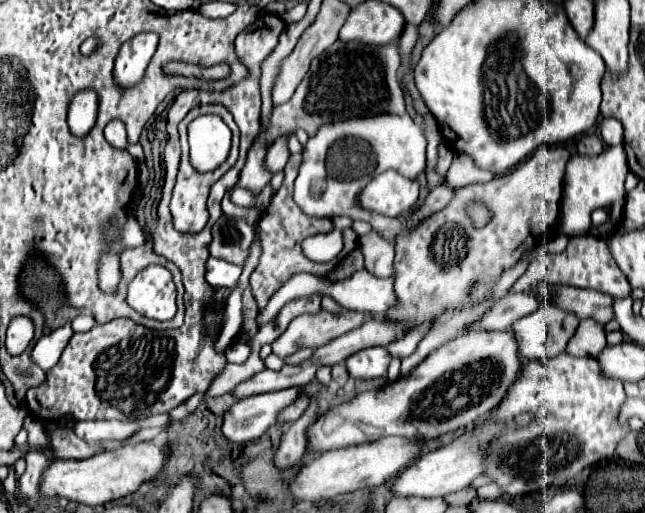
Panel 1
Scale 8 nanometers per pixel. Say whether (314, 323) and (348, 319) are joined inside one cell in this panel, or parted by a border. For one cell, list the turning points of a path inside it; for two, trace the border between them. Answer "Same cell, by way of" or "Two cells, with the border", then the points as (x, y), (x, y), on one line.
Same cell, by way of (343, 323)

